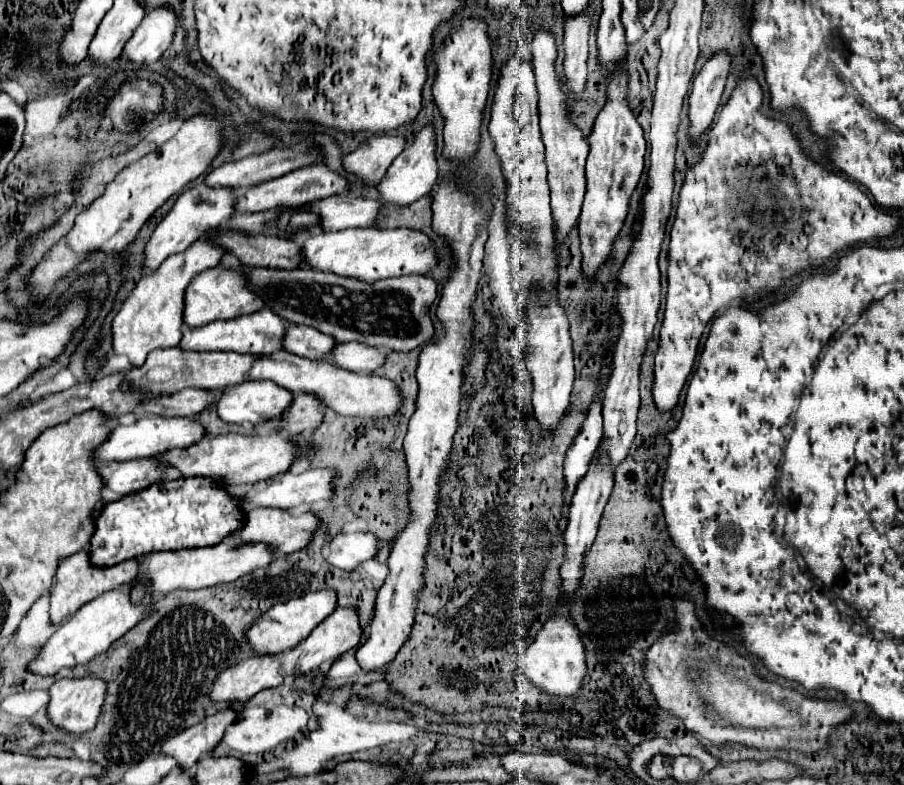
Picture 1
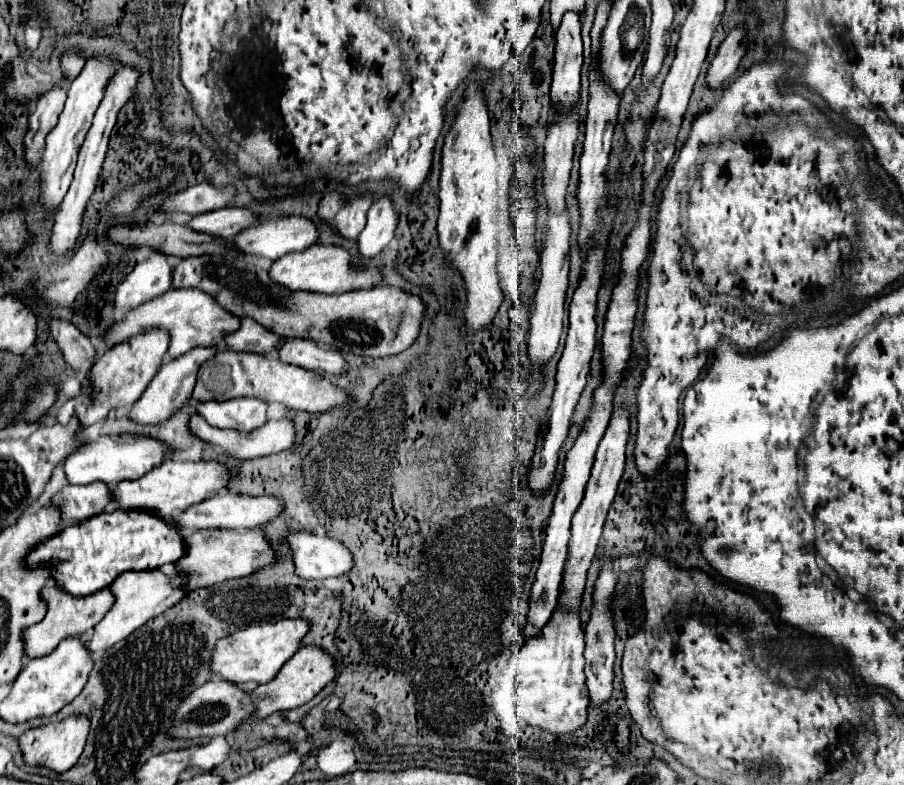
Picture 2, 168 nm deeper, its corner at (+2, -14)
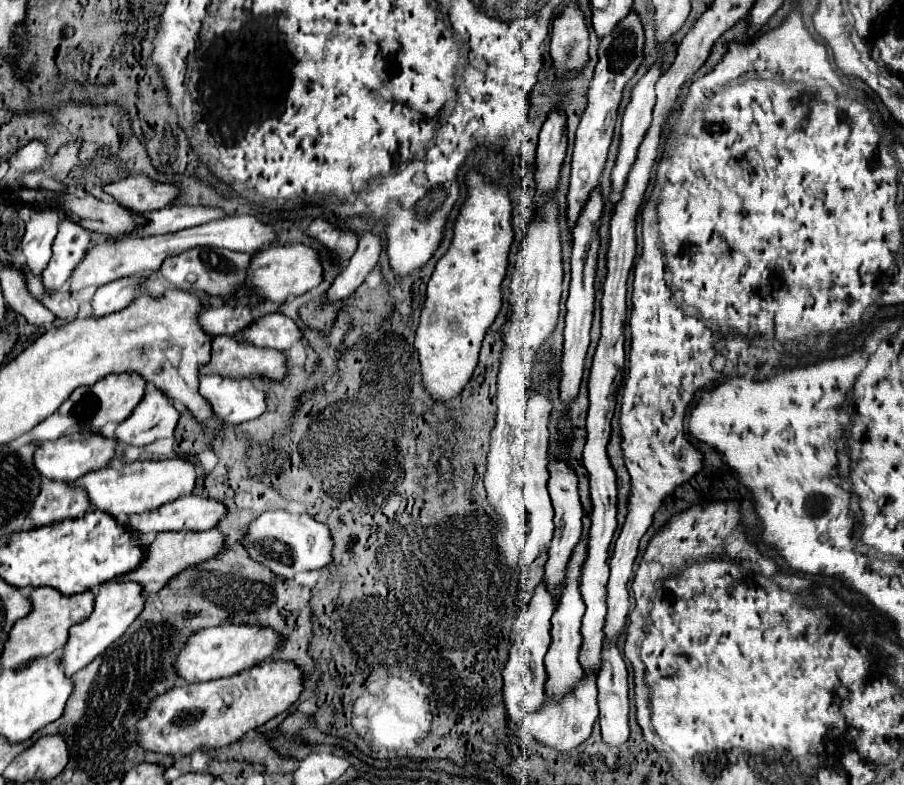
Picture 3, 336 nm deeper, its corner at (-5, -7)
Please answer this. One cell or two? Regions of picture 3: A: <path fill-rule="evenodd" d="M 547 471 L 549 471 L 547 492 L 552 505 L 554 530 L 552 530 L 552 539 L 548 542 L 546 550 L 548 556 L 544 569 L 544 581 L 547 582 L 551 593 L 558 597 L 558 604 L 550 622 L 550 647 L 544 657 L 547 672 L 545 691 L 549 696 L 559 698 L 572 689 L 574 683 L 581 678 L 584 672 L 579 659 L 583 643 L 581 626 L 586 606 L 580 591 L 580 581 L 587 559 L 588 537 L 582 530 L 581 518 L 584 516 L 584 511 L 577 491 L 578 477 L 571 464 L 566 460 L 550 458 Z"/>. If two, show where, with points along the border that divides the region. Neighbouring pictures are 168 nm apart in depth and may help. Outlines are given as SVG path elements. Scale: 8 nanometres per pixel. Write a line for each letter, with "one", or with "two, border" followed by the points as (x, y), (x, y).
A: two, border (583, 534), (572, 547), (567, 557), (558, 597)

